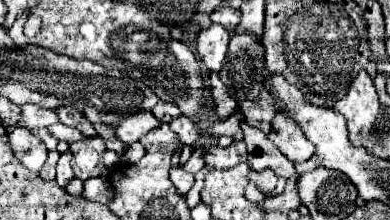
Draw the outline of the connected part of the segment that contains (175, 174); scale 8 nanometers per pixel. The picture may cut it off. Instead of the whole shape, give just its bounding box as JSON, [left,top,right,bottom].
[170,165,194,195]

